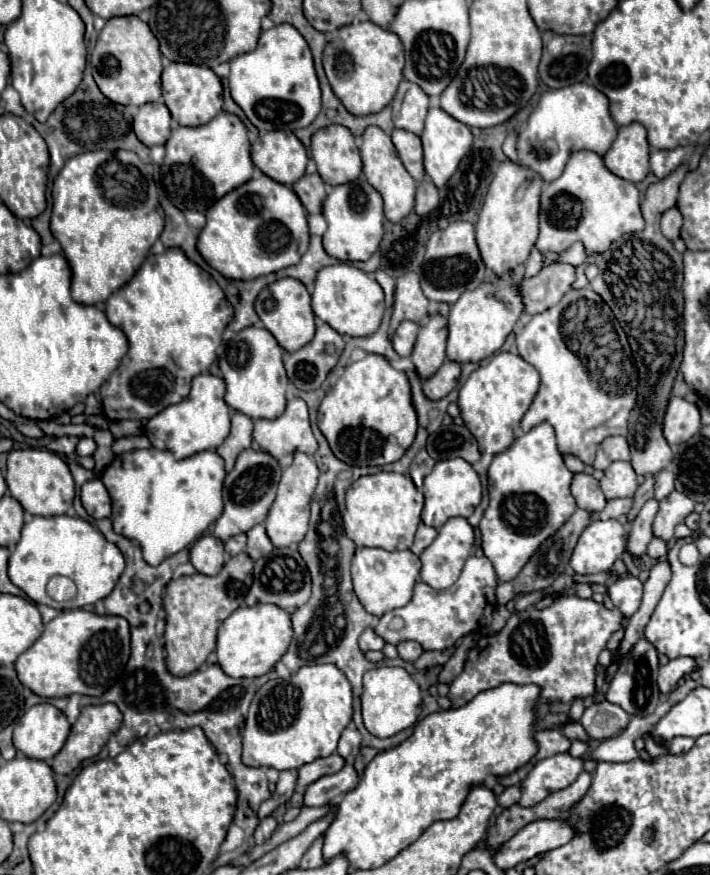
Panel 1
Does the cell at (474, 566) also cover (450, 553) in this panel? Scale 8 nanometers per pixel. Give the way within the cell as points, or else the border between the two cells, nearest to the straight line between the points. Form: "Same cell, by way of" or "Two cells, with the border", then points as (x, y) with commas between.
Two cells, with the border (420, 580), (437, 591), (449, 589), (459, 579), (465, 561), (473, 554)

